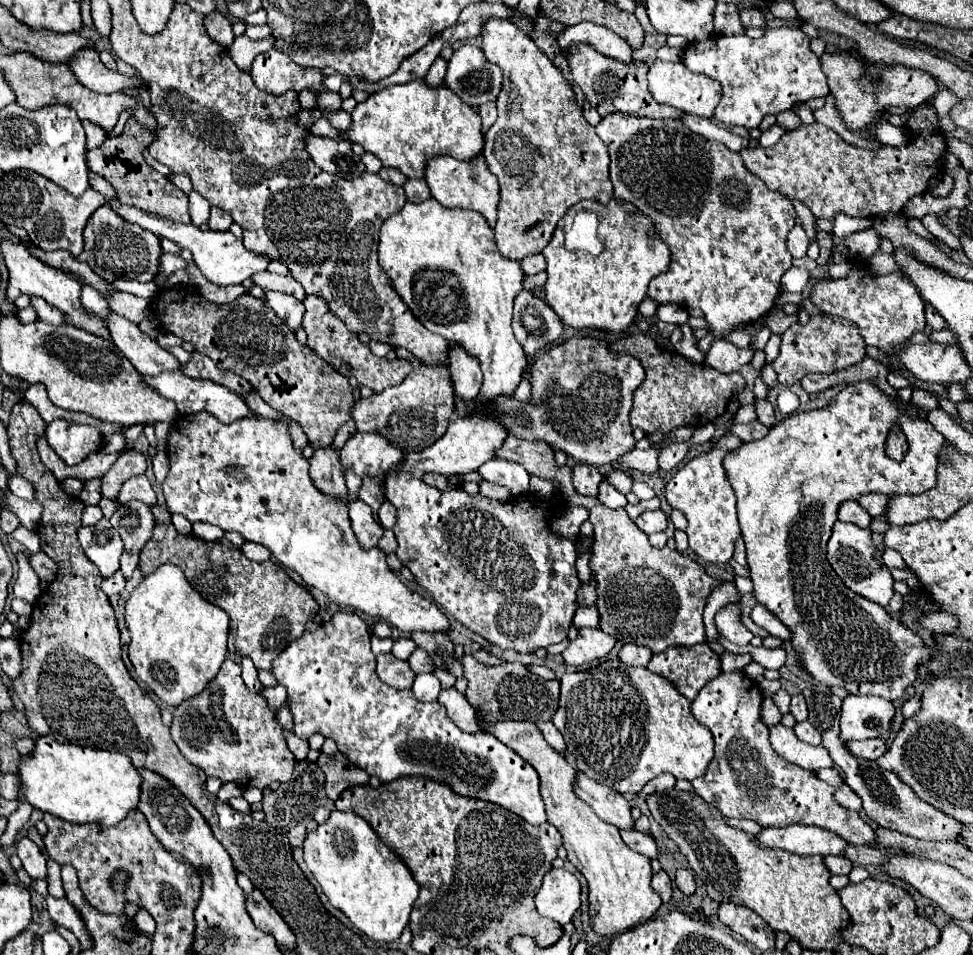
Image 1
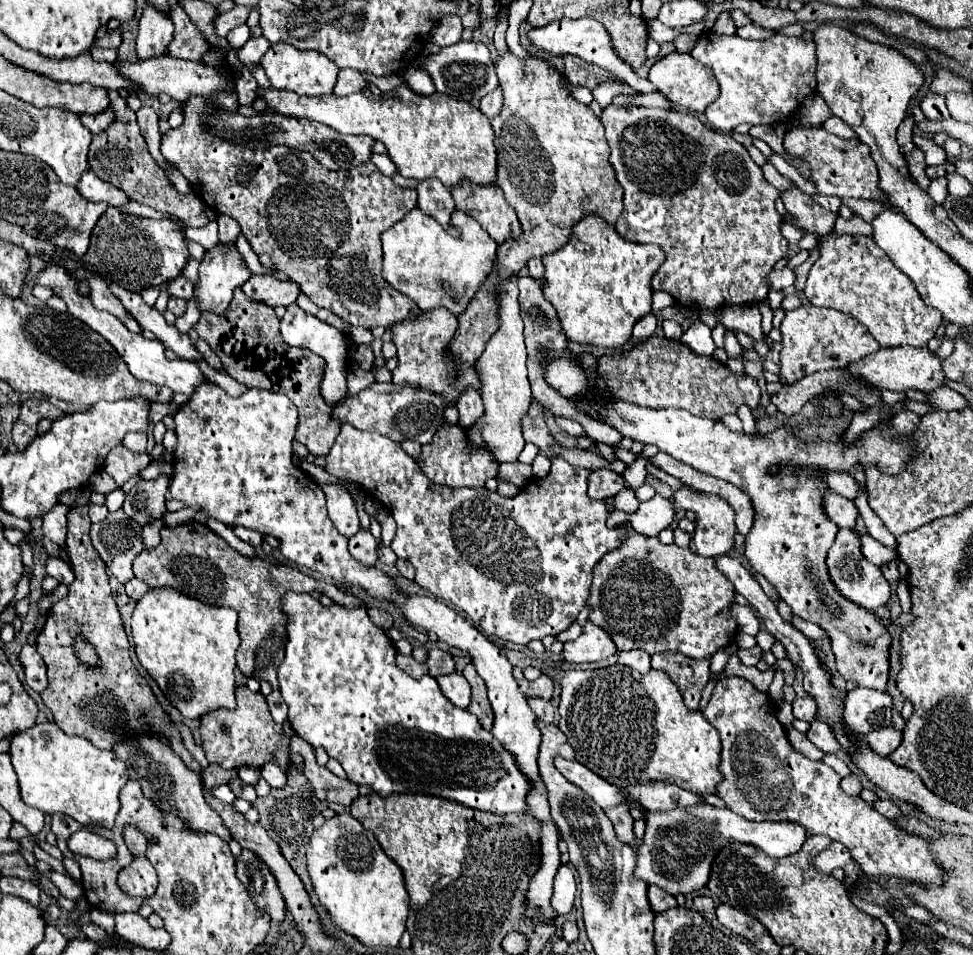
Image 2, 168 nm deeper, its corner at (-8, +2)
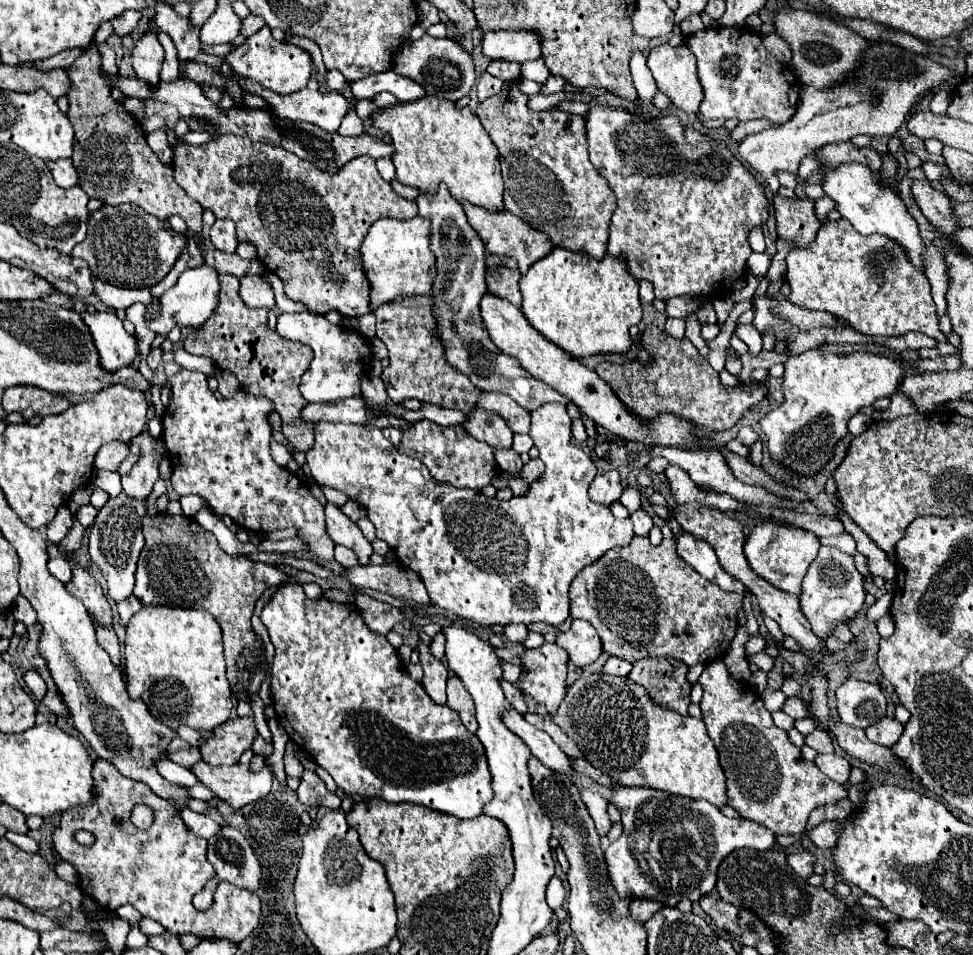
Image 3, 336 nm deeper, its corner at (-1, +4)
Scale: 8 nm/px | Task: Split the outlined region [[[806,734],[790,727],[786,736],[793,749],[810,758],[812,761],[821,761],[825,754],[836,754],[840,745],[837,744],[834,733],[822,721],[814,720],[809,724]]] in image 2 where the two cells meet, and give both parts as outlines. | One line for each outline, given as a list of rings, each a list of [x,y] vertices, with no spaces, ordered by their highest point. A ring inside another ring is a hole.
[[[817,720],[812,721],[809,725],[810,728],[808,728],[806,737],[818,750],[825,754],[836,754],[839,751],[840,745],[837,744],[834,733],[832,733],[828,725]]]
[[[790,727],[786,730],[786,736],[793,749],[804,755],[804,757],[810,758],[812,761],[821,761],[825,757],[825,753],[818,750],[817,747],[809,741],[806,734]]]

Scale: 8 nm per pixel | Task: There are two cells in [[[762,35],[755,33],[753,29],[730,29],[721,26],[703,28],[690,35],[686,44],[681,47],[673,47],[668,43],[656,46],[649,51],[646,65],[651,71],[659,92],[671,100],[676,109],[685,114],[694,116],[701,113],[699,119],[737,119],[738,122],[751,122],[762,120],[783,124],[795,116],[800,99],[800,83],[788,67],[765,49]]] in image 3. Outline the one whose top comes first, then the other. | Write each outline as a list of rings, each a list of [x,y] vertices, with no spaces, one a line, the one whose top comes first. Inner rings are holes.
[[[721,26],[703,28],[690,35],[686,44],[694,58],[696,58],[697,76],[702,86],[702,100],[699,109],[699,119],[737,119],[738,122],[751,122],[762,120],[783,124],[795,116],[800,99],[800,83],[788,67],[765,49],[762,35],[755,33],[753,29],[743,26],[742,28],[730,29]]]
[[[668,43],[656,46],[649,51],[646,65],[655,79],[659,92],[666,95],[676,109],[691,116],[699,112],[703,96],[702,86],[697,76],[696,58],[694,58],[687,44],[681,45],[681,47],[673,47]]]

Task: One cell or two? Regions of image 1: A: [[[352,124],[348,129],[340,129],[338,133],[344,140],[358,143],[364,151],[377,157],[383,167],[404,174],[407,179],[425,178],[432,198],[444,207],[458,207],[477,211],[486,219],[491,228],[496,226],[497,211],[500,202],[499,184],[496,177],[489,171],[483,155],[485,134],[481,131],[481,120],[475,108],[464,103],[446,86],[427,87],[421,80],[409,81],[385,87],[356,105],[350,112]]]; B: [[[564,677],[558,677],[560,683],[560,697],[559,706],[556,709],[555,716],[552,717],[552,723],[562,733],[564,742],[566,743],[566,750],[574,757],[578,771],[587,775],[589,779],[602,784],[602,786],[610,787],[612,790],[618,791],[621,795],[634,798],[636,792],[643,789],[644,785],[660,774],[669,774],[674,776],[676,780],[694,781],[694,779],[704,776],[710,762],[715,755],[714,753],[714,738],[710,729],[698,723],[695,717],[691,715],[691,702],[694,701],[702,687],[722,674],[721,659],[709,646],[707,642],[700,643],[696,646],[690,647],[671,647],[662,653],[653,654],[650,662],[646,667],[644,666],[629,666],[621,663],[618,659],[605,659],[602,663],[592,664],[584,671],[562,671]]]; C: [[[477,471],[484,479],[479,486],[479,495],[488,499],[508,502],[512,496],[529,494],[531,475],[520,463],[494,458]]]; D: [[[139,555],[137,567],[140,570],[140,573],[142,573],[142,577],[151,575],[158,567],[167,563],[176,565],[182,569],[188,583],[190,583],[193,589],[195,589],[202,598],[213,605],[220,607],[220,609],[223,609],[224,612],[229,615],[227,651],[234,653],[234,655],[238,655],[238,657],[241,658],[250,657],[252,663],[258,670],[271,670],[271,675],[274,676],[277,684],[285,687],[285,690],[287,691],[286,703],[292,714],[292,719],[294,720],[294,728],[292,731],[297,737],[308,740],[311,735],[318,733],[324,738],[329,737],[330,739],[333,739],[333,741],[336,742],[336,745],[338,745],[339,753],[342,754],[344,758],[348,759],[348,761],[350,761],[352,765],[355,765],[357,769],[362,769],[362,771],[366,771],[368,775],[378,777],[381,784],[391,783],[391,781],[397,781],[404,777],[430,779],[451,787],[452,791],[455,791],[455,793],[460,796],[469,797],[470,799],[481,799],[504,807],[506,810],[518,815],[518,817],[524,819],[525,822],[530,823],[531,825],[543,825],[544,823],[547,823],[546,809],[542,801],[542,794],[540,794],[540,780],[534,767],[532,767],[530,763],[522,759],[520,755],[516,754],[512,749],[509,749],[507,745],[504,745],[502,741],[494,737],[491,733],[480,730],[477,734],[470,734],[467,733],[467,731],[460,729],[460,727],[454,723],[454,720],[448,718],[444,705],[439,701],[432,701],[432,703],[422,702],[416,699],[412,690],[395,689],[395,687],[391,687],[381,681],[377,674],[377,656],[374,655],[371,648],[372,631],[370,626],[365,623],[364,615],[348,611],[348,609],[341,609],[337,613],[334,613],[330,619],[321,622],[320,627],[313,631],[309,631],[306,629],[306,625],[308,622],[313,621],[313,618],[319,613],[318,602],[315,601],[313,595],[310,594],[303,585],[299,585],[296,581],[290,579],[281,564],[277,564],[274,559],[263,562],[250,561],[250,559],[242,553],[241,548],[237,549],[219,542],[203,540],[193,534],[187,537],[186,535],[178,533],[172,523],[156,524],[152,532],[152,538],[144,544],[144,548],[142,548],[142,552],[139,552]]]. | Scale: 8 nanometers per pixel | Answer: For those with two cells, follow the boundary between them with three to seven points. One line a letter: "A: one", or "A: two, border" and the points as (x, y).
A: two, border (481, 154), (469, 160), (460, 160), (446, 154), (436, 155), (426, 163), (425, 177)
B: two, border (645, 667), (667, 678), (691, 701)
C: two, border (484, 480), (502, 484), (512, 495)
D: two, border (305, 628), (301, 635), (294, 638), (273, 659), (271, 669)

